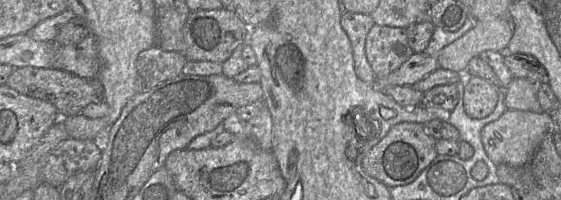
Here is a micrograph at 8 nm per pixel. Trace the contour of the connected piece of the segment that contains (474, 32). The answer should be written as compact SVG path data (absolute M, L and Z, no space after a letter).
M509 17L484 19L463 36L445 46L436 56L439 67L458 73L465 73L469 61L484 51L503 51L513 34Z

